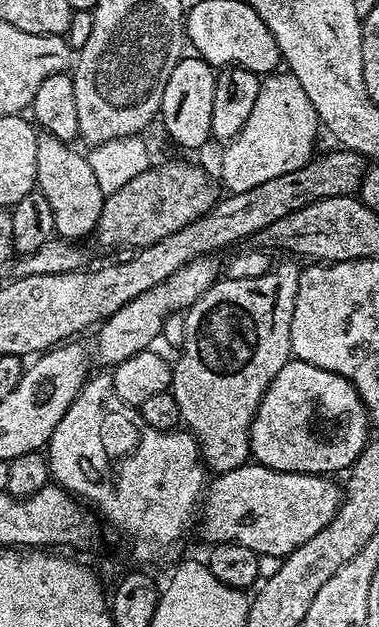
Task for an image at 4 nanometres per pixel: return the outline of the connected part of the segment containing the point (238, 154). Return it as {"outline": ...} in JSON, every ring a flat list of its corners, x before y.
{"outline":[[276,72,262,79,257,104,253,104,253,112,249,112,249,120,245,120,245,128,232,142,226,143,223,154,223,180,230,193,249,192,249,188,257,188,257,184,265,184,265,180,273,180,276,176,285,176,285,172,293,172,310,162,315,150,315,133,320,133,321,123,309,96,305,96,305,88,289,72]]}

